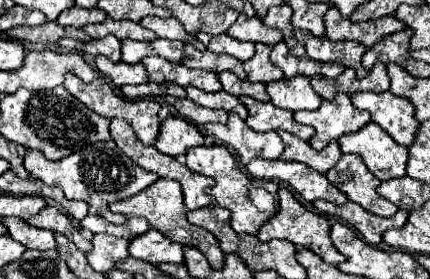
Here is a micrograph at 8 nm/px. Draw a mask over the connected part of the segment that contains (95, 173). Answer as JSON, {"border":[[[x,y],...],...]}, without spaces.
{"border":[[[101,141],[101,143],[87,145],[87,147],[83,147],[83,151],[71,153],[69,157],[65,157],[61,161],[49,161],[39,151],[27,151],[25,159],[23,159],[23,165],[33,179],[39,179],[51,187],[63,189],[67,199],[85,201],[103,219],[107,219],[109,223],[115,223],[115,225],[121,225],[125,221],[125,217],[111,213],[109,203],[127,199],[127,197],[147,189],[155,179],[159,179],[155,173],[147,173],[145,169],[137,167],[131,159],[127,159],[113,141]]]}

